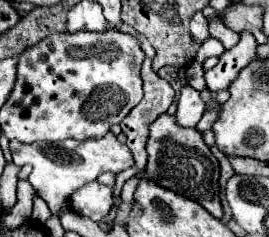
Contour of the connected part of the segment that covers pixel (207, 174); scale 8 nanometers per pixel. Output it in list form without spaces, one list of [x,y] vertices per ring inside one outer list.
[[[163,112],[149,124],[145,150],[147,150],[147,164],[143,178],[199,202],[215,218],[223,216],[223,208],[219,202],[219,162],[209,152],[199,130],[179,126],[175,114]]]

